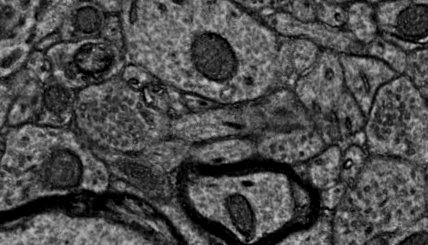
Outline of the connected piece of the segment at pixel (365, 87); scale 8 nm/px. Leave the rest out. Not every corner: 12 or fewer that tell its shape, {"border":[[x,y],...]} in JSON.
{"border":[[340,54],[345,89],[367,119],[398,73],[371,56]]}

